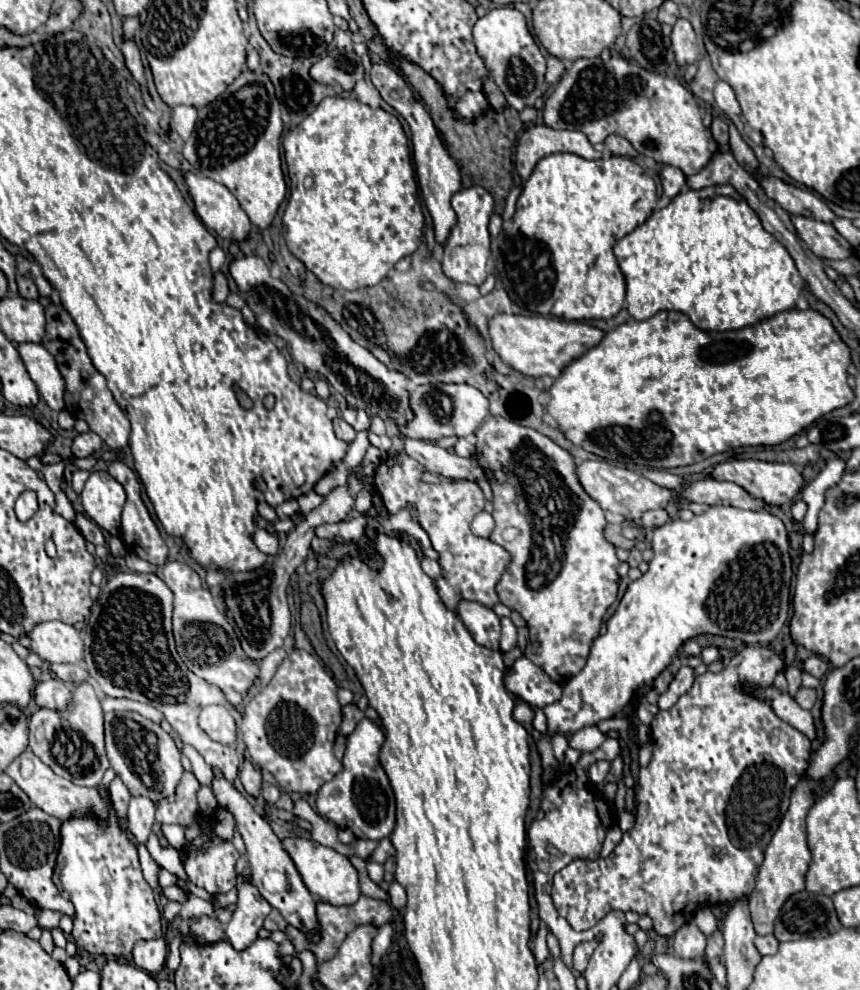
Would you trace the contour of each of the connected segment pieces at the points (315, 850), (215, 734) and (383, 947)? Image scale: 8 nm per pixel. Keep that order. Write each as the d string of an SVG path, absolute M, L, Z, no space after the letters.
M286 837L282 839L282 847L292 857L298 873L302 875L304 885L316 899L324 899L332 905L350 905L356 903L360 897L360 885L358 885L358 873L348 861L348 857L340 855L338 851L324 847L312 839L304 837Z
M208 705L200 713L200 727L210 739L232 745L236 741L236 723L232 713L224 705Z
M390 924L383 925L386 927L380 927L378 933L372 942L372 958L371 963L377 965L382 956L388 951L392 944L393 929Z

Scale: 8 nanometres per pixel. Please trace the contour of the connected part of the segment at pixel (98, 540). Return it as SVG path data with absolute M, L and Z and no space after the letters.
M78 515L76 517L76 525L78 525L78 529L80 529L80 533L84 535L86 541L92 541L94 545L106 545L106 539L102 535L102 529L96 523L92 523L90 519Z

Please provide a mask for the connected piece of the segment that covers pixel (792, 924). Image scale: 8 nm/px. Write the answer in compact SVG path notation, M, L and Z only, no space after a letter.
M798 891L794 893L794 897L788 897L786 905L782 907L778 925L774 925L774 937L778 941L826 937L840 927L842 925L836 917L830 897L810 891Z

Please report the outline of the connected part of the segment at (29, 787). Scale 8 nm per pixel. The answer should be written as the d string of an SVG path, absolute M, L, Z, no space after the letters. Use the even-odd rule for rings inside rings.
M24 751L22 755L18 755L8 767L6 773L16 781L16 785L30 797L30 801L40 807L44 813L58 817L60 821L76 817L76 815L84 815L84 813L94 813L98 819L106 819L108 815L108 807L106 801L98 795L98 787L88 789L88 787L78 787L70 781L66 781L64 777L58 777L48 765L44 765L32 751Z

